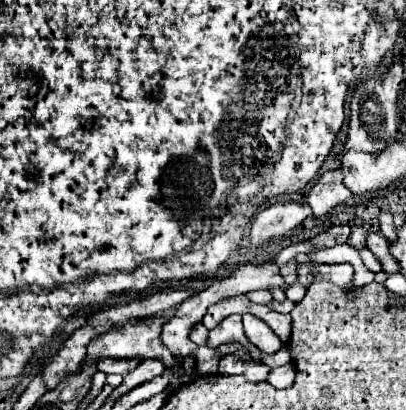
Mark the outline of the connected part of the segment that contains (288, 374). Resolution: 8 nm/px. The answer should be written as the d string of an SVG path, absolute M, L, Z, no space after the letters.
M284 365L284 367L278 367L278 369L272 369L270 371L268 383L274 389L286 389L286 387L290 387L294 383L294 377L296 377L294 365Z

